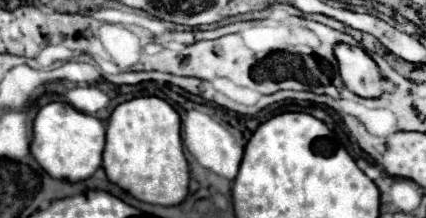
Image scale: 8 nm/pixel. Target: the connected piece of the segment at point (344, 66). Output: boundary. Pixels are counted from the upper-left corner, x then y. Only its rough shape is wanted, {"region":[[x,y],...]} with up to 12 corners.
{"region":[[336,45],[344,85],[366,99],[382,95],[382,75],[356,45]]}

